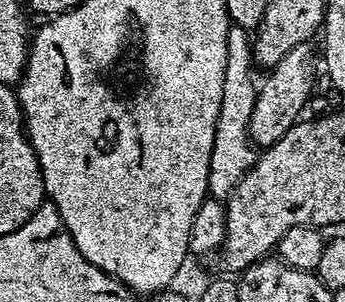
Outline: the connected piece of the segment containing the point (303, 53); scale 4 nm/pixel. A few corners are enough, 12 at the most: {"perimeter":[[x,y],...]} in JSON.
{"perimeter":[[300,44],[260,81],[250,141],[271,147],[302,119],[313,52]]}

